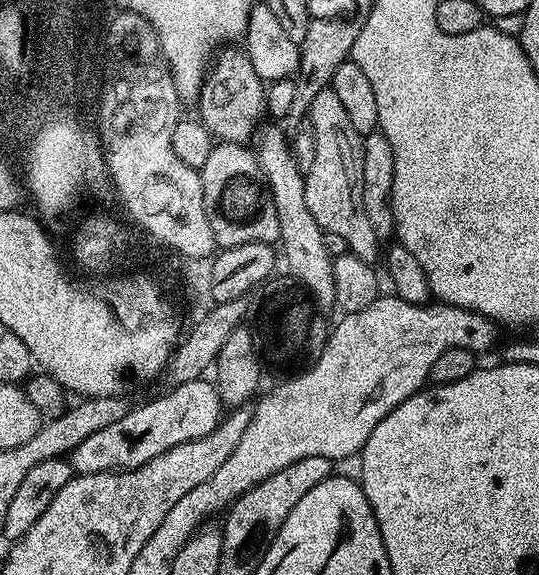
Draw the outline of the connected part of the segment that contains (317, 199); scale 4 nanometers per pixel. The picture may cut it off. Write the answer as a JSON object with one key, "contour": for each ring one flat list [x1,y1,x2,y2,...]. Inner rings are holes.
{"contour":[[329,86,323,88,312,100,306,120,313,130,314,162,304,178,306,206,314,214,314,222,330,234,338,234,345,241,349,253,362,262,375,265,382,256,382,241,378,238,370,218,366,216,364,191,362,190,362,154,364,141,354,130,346,115,338,94],[381,248,381,252,380,252]]}

